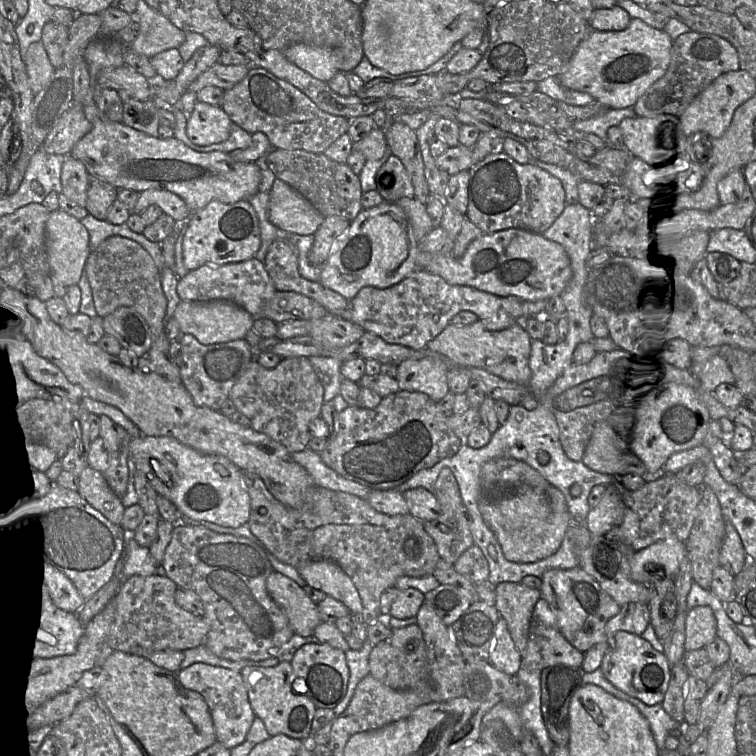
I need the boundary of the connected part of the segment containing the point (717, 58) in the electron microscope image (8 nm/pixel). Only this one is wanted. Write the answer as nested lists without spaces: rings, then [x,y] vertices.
[[[689,31],[673,41],[666,72],[638,98],[633,109],[636,116],[663,115],[679,121],[694,99],[715,79],[738,70],[737,51],[727,40],[715,34]]]

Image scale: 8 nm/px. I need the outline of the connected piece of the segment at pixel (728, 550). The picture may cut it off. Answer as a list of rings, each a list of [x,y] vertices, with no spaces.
[[[725,519],[725,536],[720,548],[719,563],[733,576],[739,574],[749,563],[740,537],[727,519]]]

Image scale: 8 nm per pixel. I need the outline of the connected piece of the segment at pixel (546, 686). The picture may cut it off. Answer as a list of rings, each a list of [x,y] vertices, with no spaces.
[[[553,665],[540,673],[541,713],[551,740],[555,745],[568,746],[570,741],[569,706],[571,699],[582,685],[582,671],[564,665]]]

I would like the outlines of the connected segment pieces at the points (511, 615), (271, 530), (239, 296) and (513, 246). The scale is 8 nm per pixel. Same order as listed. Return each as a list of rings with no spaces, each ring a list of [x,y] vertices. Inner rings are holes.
[[[500,582],[496,585],[495,607],[506,623],[510,636],[518,651],[526,650],[532,613],[537,601],[541,598],[539,589],[525,586],[522,582]]]
[[[242,470],[250,495],[251,532],[281,562],[299,568],[317,560],[337,563],[351,578],[360,595],[363,609],[361,619],[371,624],[381,618],[380,596],[399,577],[433,575],[441,559],[432,537],[425,531],[423,521],[410,513],[387,515],[376,511],[365,498],[313,485],[300,508],[278,501],[267,489],[262,478]]]
[[[256,258],[221,266],[202,266],[180,277],[177,283],[177,294],[181,301],[227,300],[244,308],[254,317],[260,315],[264,304],[276,291],[263,262]]]
[[[510,228],[492,234],[483,234],[473,240],[460,258],[452,255],[435,255],[425,270],[442,277],[451,285],[471,286],[497,296],[515,296],[522,301],[548,300],[561,296],[572,278],[569,256],[559,243],[545,238],[542,234]]]

